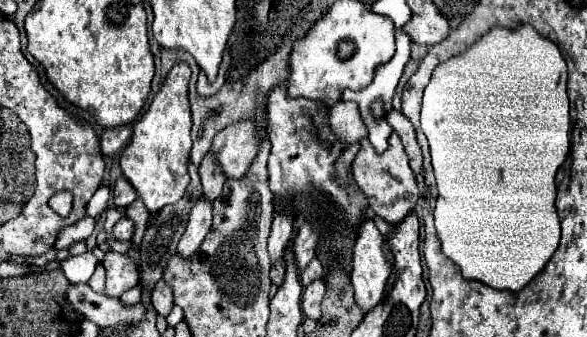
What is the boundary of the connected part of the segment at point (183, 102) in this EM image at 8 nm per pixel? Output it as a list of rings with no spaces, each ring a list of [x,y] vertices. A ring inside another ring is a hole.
[[[177,62],[171,68],[159,92],[153,96],[149,110],[135,124],[129,146],[121,152],[121,170],[149,212],[159,212],[163,206],[177,202],[189,184],[187,164],[193,146],[189,78],[191,68],[185,62]]]

